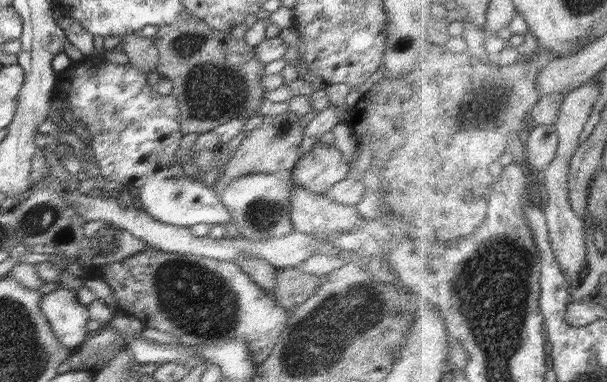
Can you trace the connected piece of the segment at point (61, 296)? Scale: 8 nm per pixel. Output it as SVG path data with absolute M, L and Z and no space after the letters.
M58 287L41 297L39 309L61 345L76 350L88 337L89 309L80 305L75 290Z

